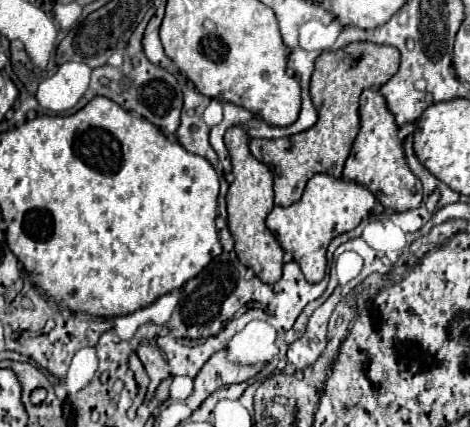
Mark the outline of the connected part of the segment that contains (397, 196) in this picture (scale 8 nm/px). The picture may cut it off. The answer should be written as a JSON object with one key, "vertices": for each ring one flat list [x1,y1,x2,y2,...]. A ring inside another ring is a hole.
{"vertices":[[379,88,363,90,359,114,361,114,361,130,359,130,355,144,351,148,351,154,345,162,343,178,367,186,387,210,405,212,411,208,419,208,423,196,421,196,421,192,413,194,413,188,417,186,419,178,411,172,411,168,405,160,403,144,397,134,399,128,395,124,391,110,387,108,387,100]]}

